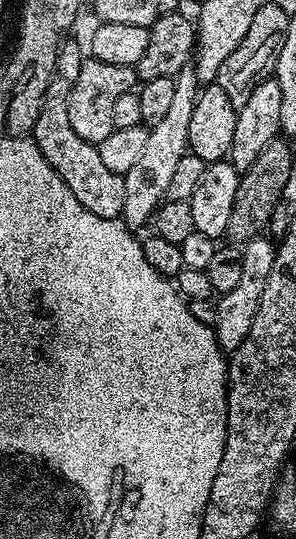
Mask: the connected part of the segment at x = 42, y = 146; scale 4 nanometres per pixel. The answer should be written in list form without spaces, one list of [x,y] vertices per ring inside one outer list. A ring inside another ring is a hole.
[[[62,42],[61,50],[57,52],[57,69],[53,72],[53,79],[39,109],[31,138],[39,153],[43,153],[43,157],[51,165],[51,169],[55,169],[55,173],[63,177],[67,189],[75,193],[83,209],[91,209],[95,217],[120,219],[123,216],[125,176],[111,173],[111,169],[103,165],[103,157],[99,157],[96,146],[83,141],[83,137],[79,137],[79,133],[71,129],[71,117],[67,117],[67,101],[71,97],[71,89],[75,89],[75,81],[79,81],[79,69],[83,62],[80,45],[69,42]]]

